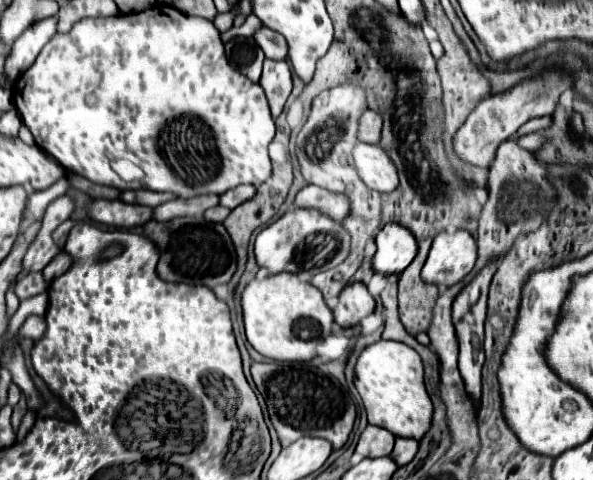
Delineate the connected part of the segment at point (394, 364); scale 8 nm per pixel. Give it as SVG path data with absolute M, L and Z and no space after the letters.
M380 340L360 354L354 368L354 385L362 396L368 422L390 430L398 438L416 438L430 430L432 400L424 386L424 364L416 350L402 342Z

